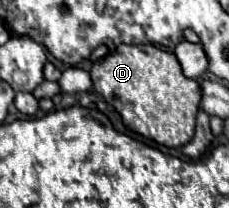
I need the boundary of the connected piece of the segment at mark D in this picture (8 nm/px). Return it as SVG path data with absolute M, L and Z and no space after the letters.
M129 45L129 47L121 47L121 51L115 51L99 61L93 63L91 67L91 81L95 91L117 109L117 113L121 115L123 123L127 129L131 129L133 133L139 133L159 145L165 147L181 147L187 141L191 141L193 131L195 131L195 115L199 111L199 81L195 79L187 79L181 73L179 61L171 51L159 49L155 45Z

